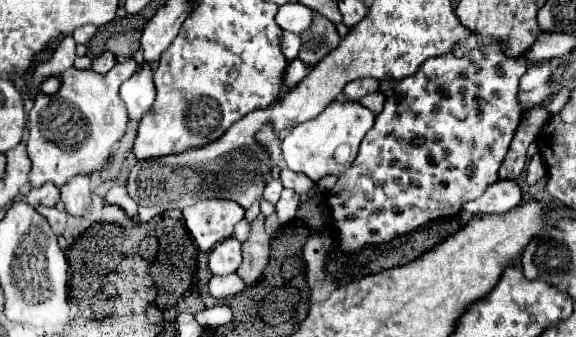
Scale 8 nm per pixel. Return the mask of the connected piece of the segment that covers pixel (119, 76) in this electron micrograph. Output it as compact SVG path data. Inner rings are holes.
M135 58L117 62L107 74L69 68L61 74L61 88L57 94L37 94L29 114L29 158L33 162L29 182L33 188L45 182L63 186L75 174L91 174L107 164L111 146L121 140L129 120L119 88L135 70Z

